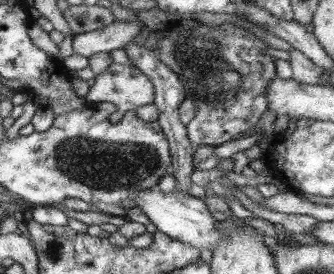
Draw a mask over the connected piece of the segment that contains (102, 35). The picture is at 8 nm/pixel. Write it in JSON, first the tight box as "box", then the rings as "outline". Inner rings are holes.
{"box":[73,21,141,58],"outline":[[[118,21],[93,32],[85,32],[73,36],[73,52],[89,58],[97,52],[110,52],[115,48],[124,48],[141,33],[141,22]]]}

